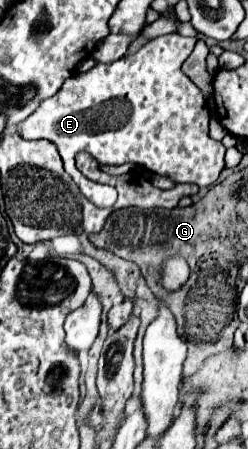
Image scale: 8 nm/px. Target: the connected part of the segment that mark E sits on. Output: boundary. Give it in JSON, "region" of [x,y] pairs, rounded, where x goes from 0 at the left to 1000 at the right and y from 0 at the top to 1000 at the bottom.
{"region":[[[718,73],[653,78],[597,91],[540,122],[492,127],[444,145],[395,140],[347,163],[306,163],[258,180],[226,212],[177,220],[161,243],[89,269],[65,292],[97,310],[202,310],[226,318],[266,385],[298,399],[323,430],[387,461],[460,461],[476,430],[464,416],[367,403],[315,381],[298,350],[331,336],[363,341],[395,363],[556,363],[613,385],[685,394],[702,408],[790,408],[798,416],[863,412],[887,381],[903,376],[911,327],[895,314],[863,314],[839,301],[847,252],[831,243],[831,220],[766,180],[766,171],[750,171],[726,154],[750,127],[774,118],[782,96],[782,82],[734,82]]]}

